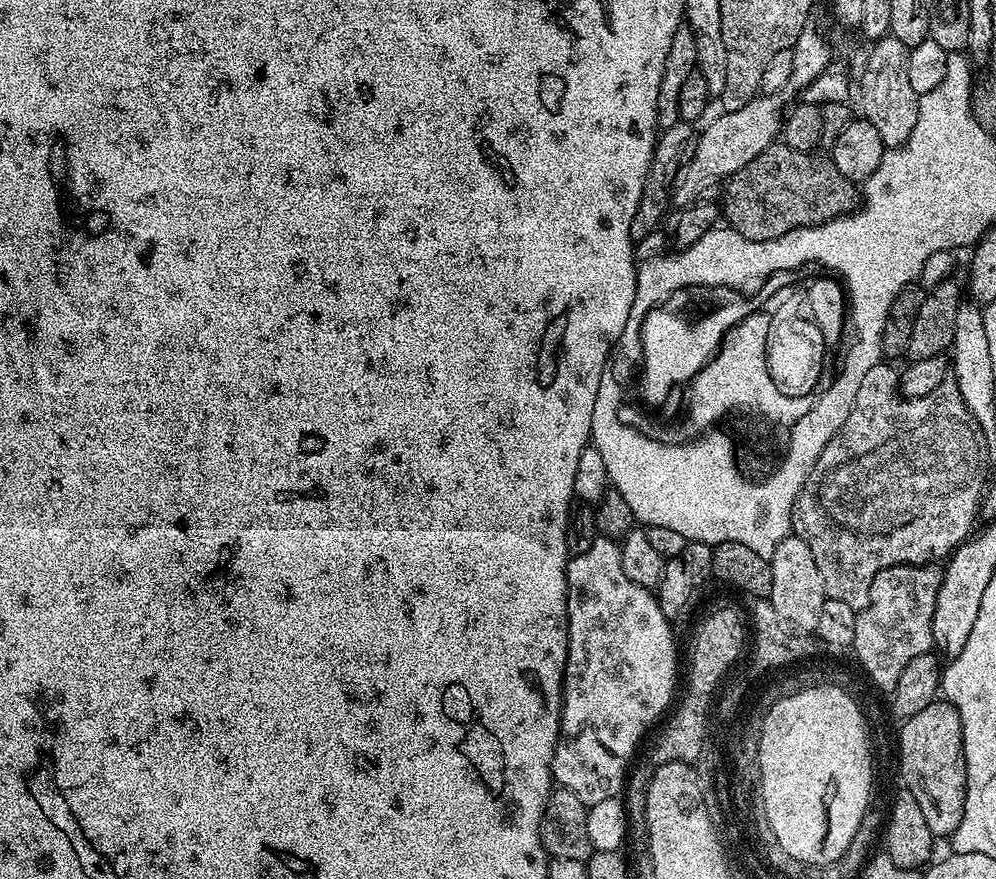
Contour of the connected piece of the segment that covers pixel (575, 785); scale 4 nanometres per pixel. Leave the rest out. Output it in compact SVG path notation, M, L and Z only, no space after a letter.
M597 535L594 546L590 546L590 550L571 557L566 570L566 586L568 587L568 657L564 667L560 702L560 737L556 739L556 749L552 759L552 778L559 787L574 790L574 794L578 794L578 798L582 798L584 804L590 805L594 802L602 802L602 798L620 796L625 791L625 777L637 755L636 747L639 746L640 739L644 735L647 737L648 727L660 715L663 717L673 707L672 695L676 692L676 640L672 637L671 626L668 625L671 624L669 617L662 614L655 595L649 589L638 586L630 582L630 578L626 578L626 570L622 570L620 544L615 540L608 540L602 535Z

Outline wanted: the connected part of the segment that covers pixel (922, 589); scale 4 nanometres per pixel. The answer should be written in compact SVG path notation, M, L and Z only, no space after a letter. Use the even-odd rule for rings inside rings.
M929 562L926 564L895 564L893 568L887 568L878 573L874 578L874 582L870 586L870 594L868 595L868 605L865 608L859 609L856 617L856 629L854 630L854 642L851 646L851 651L856 652L856 656L860 659L862 667L868 671L867 679L873 684L876 683L878 687L884 691L884 694L891 694L894 686L898 686L898 677L901 676L902 670L906 670L906 662L910 662L910 658L918 658L918 654L926 654L933 651L932 646L932 619L934 618L934 602L938 598L938 586L940 585L940 578L942 572L935 563Z

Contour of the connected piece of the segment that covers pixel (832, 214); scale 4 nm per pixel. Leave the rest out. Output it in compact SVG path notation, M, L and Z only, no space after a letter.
M783 142L770 145L754 162L746 162L742 170L729 176L722 199L722 216L727 227L733 228L748 240L777 240L795 228L813 228L815 224L825 224L839 216L847 216L857 207L858 188L832 164L831 159L824 160L820 154L794 150Z

